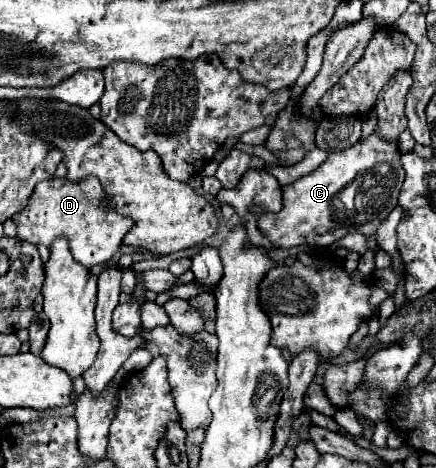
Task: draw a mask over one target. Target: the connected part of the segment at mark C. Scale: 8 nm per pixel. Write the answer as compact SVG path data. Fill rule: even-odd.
M372 133L368 139L362 139L344 151L330 153L328 159L312 173L286 185L282 211L264 213L258 219L258 229L280 249L290 249L296 245L330 247L348 233L364 235L364 225L366 237L376 237L378 225L398 205L402 181L404 169L400 163L398 141L386 141L378 137L378 133ZM352 181L356 181L356 203L354 207L346 207L340 199L340 191Z

